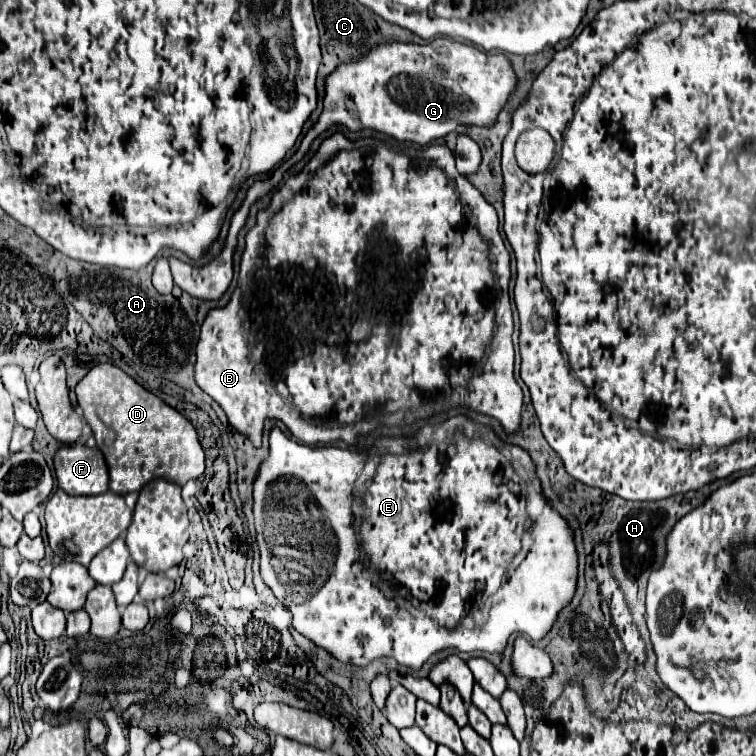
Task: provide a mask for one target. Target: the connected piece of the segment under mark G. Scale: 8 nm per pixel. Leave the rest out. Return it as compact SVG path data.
M436 38L430 44L388 44L388 46L378 46L376 50L370 50L370 54L366 54L364 58L360 58L360 62L354 64L346 64L340 66L336 72L332 72L326 78L326 98L324 98L324 110L316 122L316 126L304 136L301 141L300 148L276 169L276 172L262 182L254 182L252 188L248 190L242 206L236 210L236 214L232 216L230 222L230 230L226 236L226 246L222 250L222 254L218 258L214 258L210 264L206 264L204 268L194 268L190 264L184 264L176 258L170 258L170 268L172 268L172 276L174 276L174 284L180 286L184 292L188 292L194 298L200 300L220 300L224 296L224 292L228 290L232 278L234 278L234 250L236 250L236 242L238 242L238 232L246 226L250 208L256 200L264 198L280 180L282 174L288 171L292 166L298 163L306 152L310 150L310 144L322 134L326 132L330 126L340 124L346 126L350 132L358 132L358 130L376 130L382 134L388 134L400 142L416 142L420 146L444 138L446 134L454 132L460 124L466 126L494 126L498 120L500 110L504 108L504 104L508 102L510 94L516 90L518 86L518 76L510 64L510 60L504 54L488 54L478 50L476 46L470 44L462 44L462 42L454 42L450 38Z

